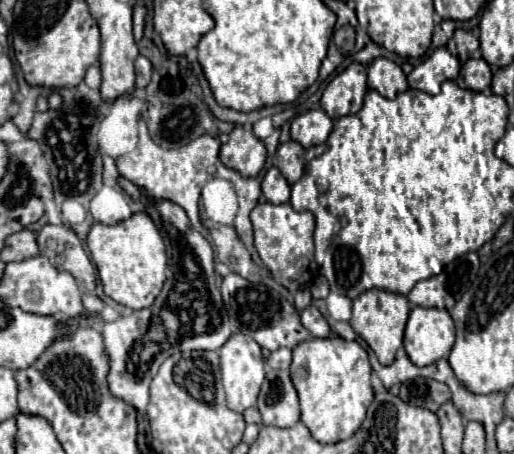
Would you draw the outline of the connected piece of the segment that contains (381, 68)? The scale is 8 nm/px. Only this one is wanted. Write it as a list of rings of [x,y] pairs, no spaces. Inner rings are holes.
[[[385,57],[375,59],[367,67],[367,75],[369,75],[369,81],[367,81],[369,89],[375,89],[377,93],[381,93],[387,99],[393,99],[395,95],[409,89],[403,69],[397,63],[393,63],[391,59],[385,59]]]

